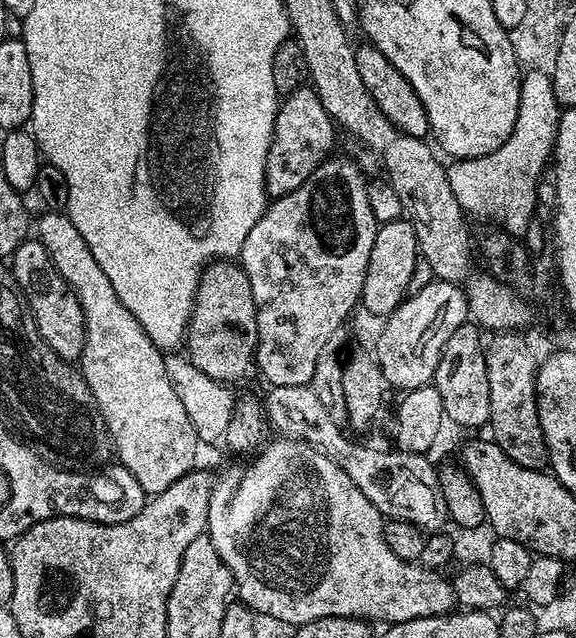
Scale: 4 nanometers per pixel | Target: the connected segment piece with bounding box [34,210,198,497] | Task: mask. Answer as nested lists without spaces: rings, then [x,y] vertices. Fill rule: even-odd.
[[[63,211],[42,212],[34,220],[35,239],[50,254],[50,262],[54,262],[58,274],[62,274],[82,306],[86,342],[78,361],[80,373],[86,386],[90,386],[90,394],[112,439],[119,467],[134,474],[145,494],[157,496],[197,467],[198,439],[170,378],[166,378],[165,353],[142,330],[138,318],[122,306],[114,286],[110,286],[110,278],[106,278],[102,266],[90,254],[86,238],[78,234],[72,219]]]

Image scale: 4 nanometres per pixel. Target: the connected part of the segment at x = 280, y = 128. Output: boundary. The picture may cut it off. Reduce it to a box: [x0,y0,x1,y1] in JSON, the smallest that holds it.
[266,86,338,197]

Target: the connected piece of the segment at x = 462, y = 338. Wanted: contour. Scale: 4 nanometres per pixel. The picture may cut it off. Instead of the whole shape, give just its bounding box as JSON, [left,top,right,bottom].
[432,322,490,428]

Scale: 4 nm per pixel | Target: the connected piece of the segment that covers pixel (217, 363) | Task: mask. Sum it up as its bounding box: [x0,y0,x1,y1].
[186,262,258,386]

